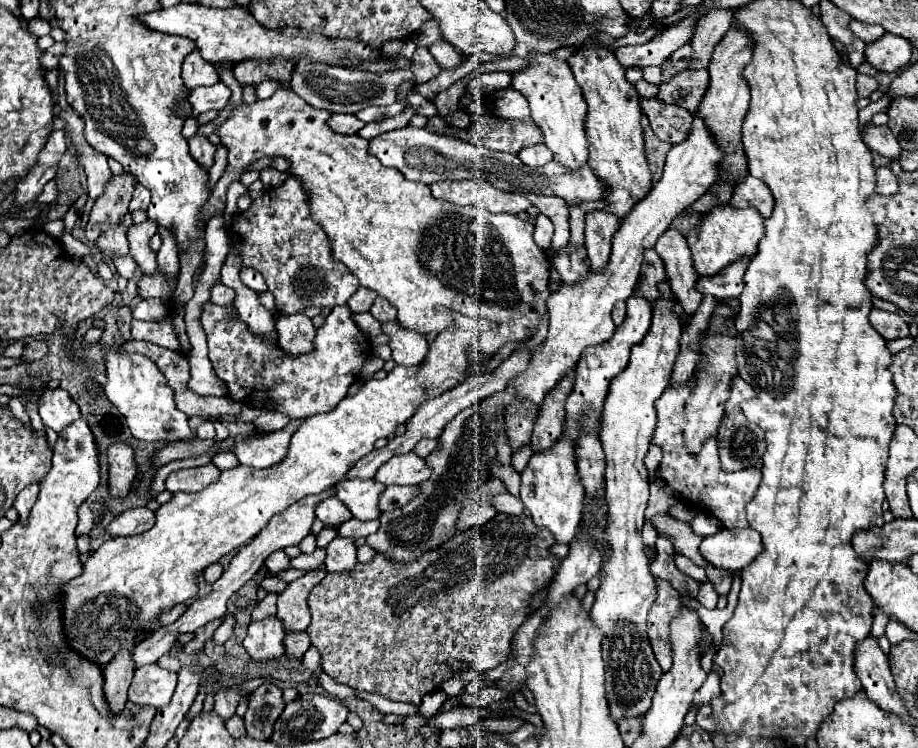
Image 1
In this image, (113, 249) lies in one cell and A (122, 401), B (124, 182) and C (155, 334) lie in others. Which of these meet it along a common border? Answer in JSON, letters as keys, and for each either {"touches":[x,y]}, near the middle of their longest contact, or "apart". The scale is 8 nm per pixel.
{"A":"apart","B":{"touches":[106,230]},"C":"apart"}

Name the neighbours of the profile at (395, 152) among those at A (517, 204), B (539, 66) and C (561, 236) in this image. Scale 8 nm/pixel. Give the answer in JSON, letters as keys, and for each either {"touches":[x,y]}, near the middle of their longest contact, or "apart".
{"A":{"touches":[498,188]},"B":{"touches":[568,167]},"C":{"touches":[552,195]}}

